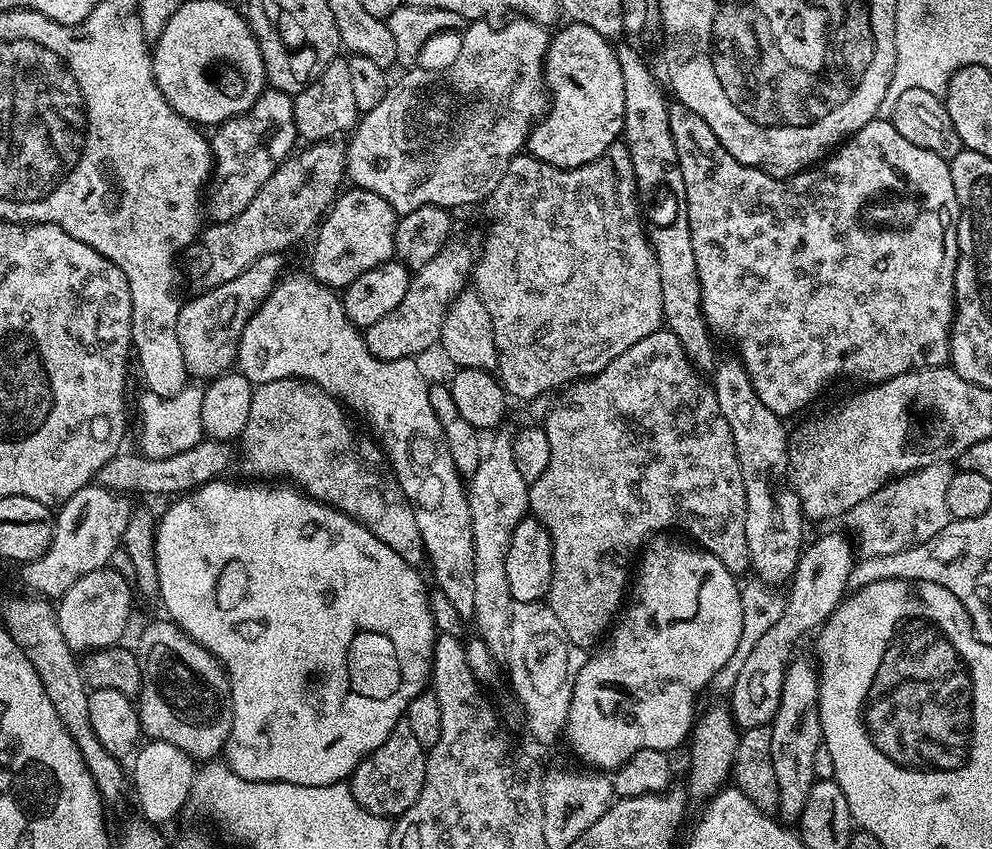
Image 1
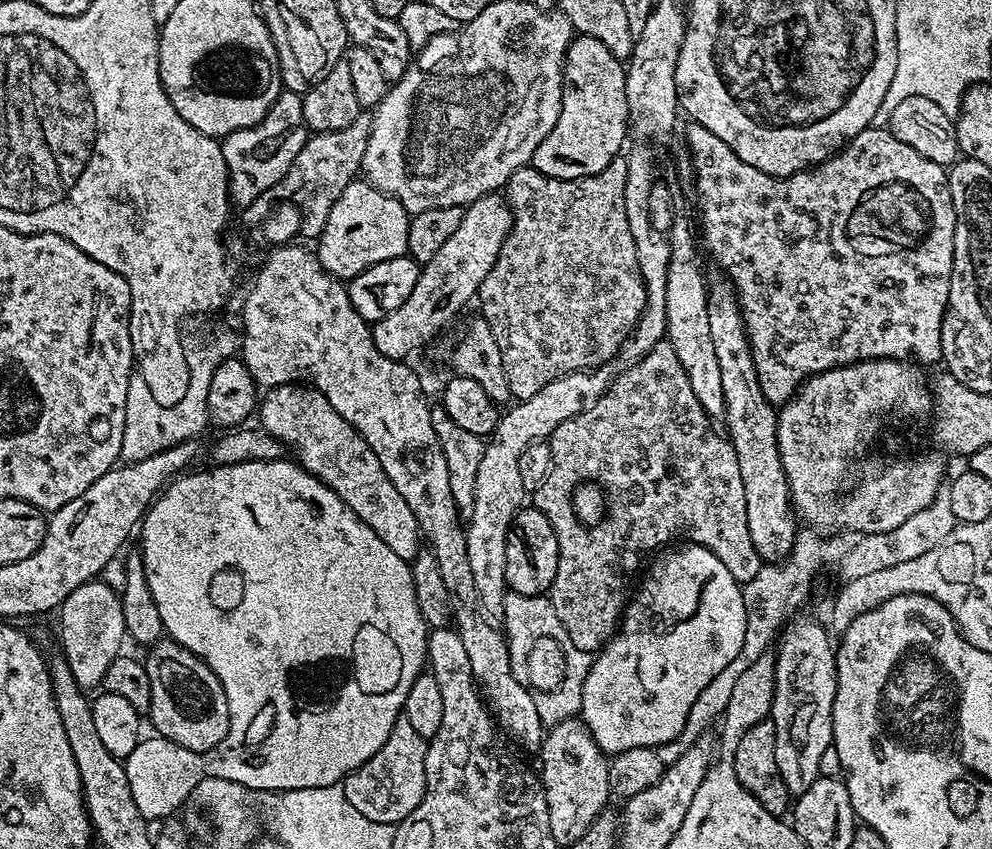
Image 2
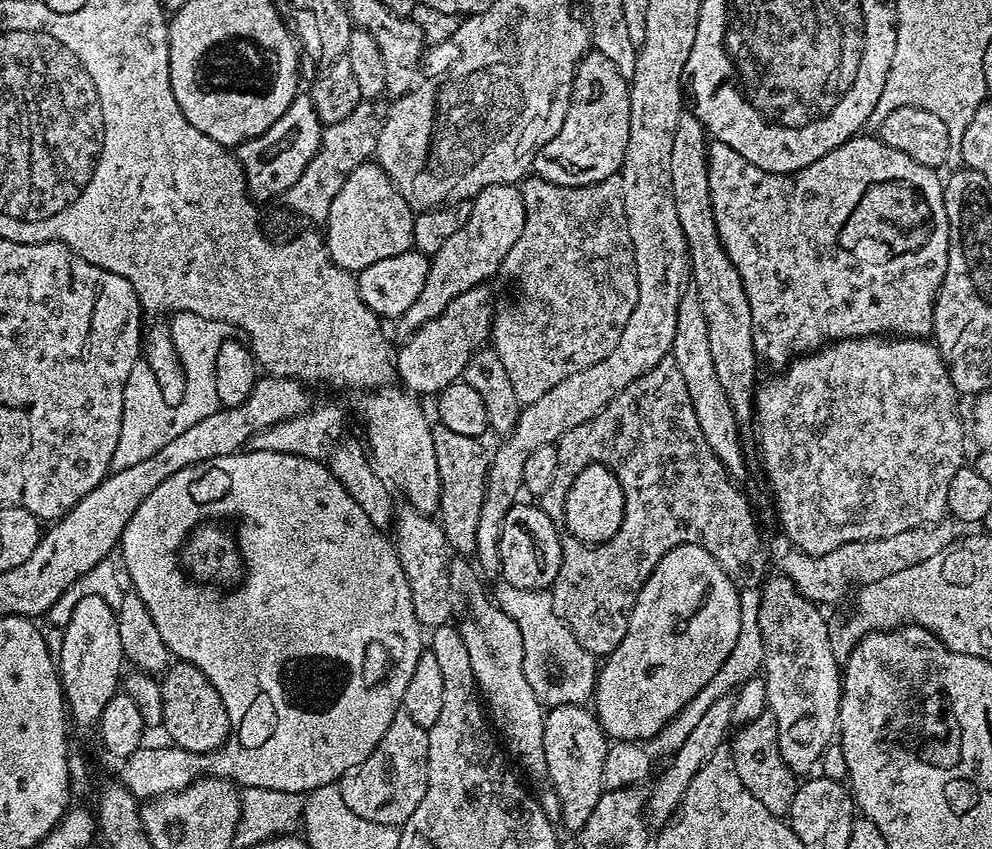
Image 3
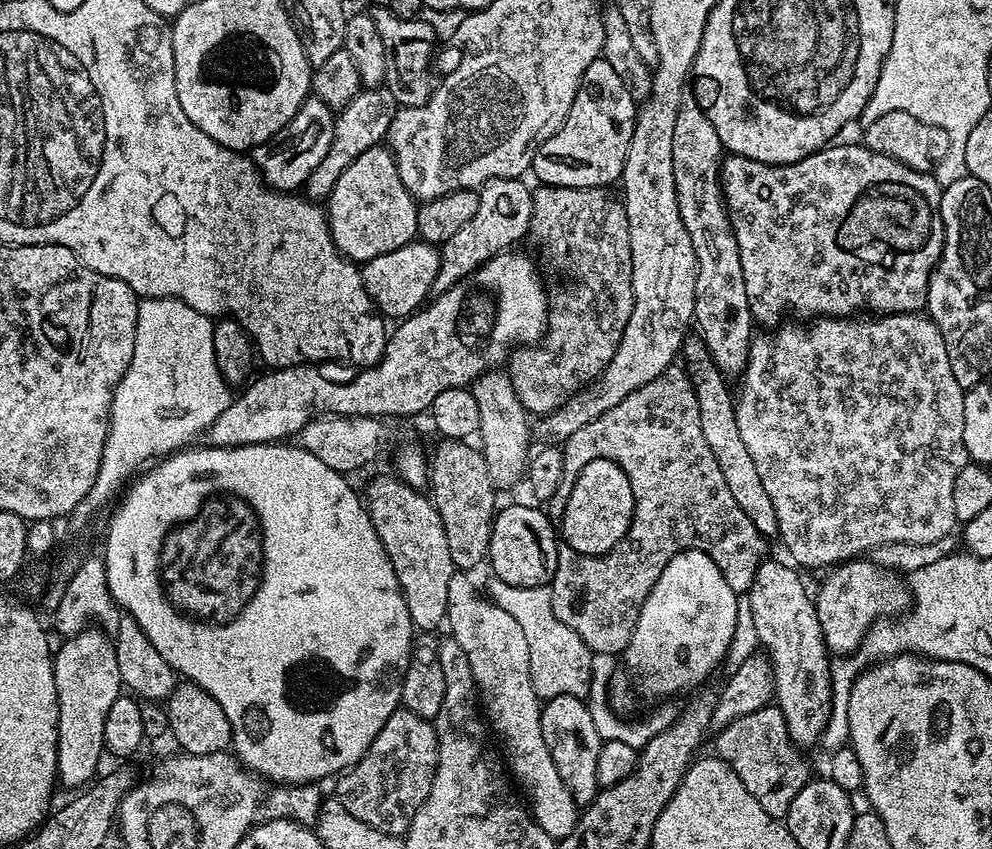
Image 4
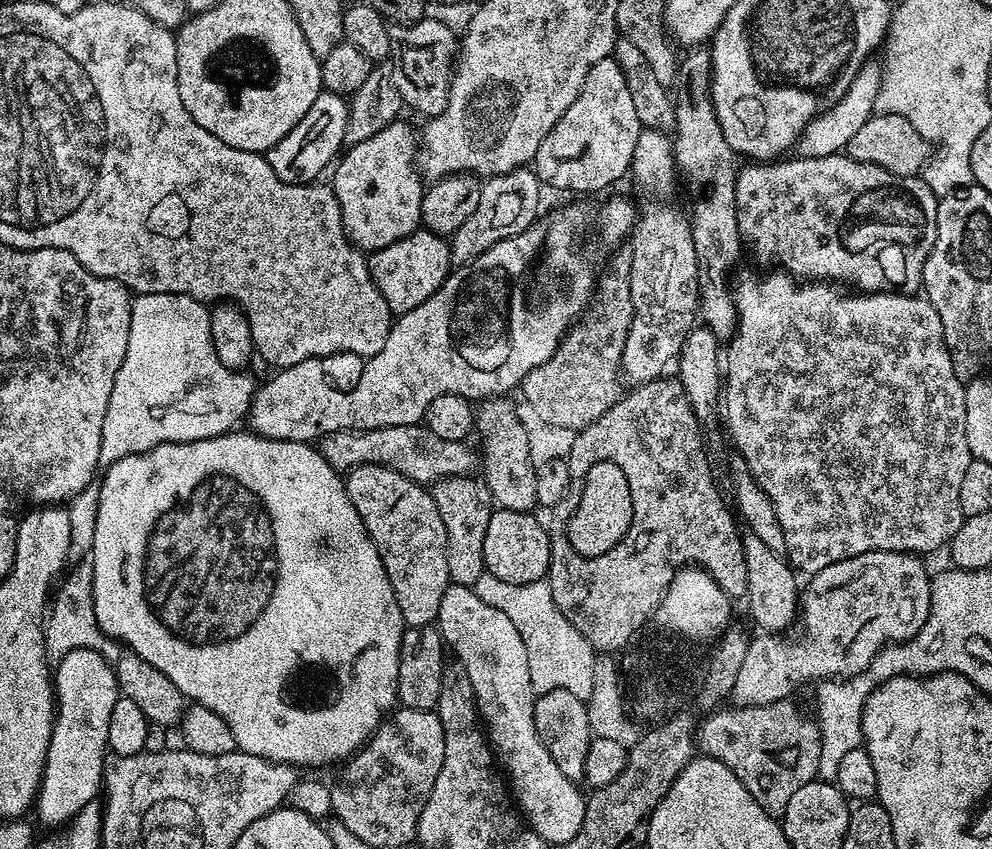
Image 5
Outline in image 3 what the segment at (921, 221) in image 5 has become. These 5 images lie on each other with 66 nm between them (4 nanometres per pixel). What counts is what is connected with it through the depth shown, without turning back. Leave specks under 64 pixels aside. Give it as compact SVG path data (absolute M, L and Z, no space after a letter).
M857 134L853 136L852 139L845 142L842 146L830 150L830 154L818 158L818 162L810 162L810 166L806 166L797 172L767 172L758 166L754 166L754 162L746 162L746 158L742 158L742 154L738 154L738 150L730 150L730 146L726 146L721 140L712 140L708 145L710 202L714 210L714 222L718 226L718 238L722 242L726 254L730 254L730 262L734 262L734 266L742 278L742 286L746 286L746 298L750 302L752 337L754 338L754 350L756 351L756 355L763 363L765 360L766 363L773 364L773 366L776 367L773 369L783 370L787 368L793 360L807 353L815 352L837 340L853 340L859 336L884 336L885 334L892 338L928 338L932 336L936 295L942 286L942 278L946 274L946 262L948 261L948 219L946 218L946 202L944 201L945 181L942 179L942 176L940 180L939 175L941 173L937 171L937 169L922 166L922 162L914 162L914 158L910 158L910 154L902 154L902 150L894 150L894 146L886 146L886 142L882 142L875 135L864 135L865 134Z

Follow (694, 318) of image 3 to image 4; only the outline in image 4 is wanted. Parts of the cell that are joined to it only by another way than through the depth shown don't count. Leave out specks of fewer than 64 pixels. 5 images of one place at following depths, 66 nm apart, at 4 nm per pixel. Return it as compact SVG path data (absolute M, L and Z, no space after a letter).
M689 334L684 337L682 360L685 360L683 363L686 365L688 376L692 379L694 394L698 398L698 418L702 422L702 434L706 438L706 446L710 446L710 451L714 454L718 470L722 470L722 478L726 478L730 494L734 494L734 502L742 506L746 518L754 522L754 526L764 537L779 537L778 514L774 514L774 502L770 502L770 494L766 494L766 486L762 486L762 477L754 466L754 458L750 458L750 450L746 450L746 442L742 442L742 434L738 431L736 402L733 389L728 389L729 381L724 373L718 370L708 352L708 347L704 345L699 335Z

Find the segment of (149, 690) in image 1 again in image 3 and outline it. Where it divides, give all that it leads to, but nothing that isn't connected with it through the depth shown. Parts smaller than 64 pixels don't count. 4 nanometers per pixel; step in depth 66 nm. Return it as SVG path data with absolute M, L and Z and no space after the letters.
M172 662L164 669L159 677L160 692L162 694L162 714L164 715L163 731L168 731L168 736L173 745L185 748L187 752L202 752L211 754L221 748L229 738L232 731L232 719L228 716L228 706L221 689L213 680L206 678L202 670L198 670L187 662Z

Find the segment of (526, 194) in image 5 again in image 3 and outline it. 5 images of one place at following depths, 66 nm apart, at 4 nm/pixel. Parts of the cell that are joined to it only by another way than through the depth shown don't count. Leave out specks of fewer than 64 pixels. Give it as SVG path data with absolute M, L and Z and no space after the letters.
M516 184L486 186L486 190L473 196L471 202L472 209L470 210L470 218L466 218L466 226L462 226L462 230L456 231L442 245L442 250L438 250L438 254L430 257L426 283L422 285L418 299L412 303L410 310L406 310L406 314L402 314L399 320L395 321L394 328L401 332L401 337L411 336L419 328L426 326L426 322L438 318L438 314L442 314L446 310L446 306L450 306L450 302L454 302L454 298L458 298L458 294L466 294L466 290L479 288L488 282L492 275L497 275L506 254L510 254L510 246L514 246L514 242L518 242L518 234L522 234L526 210L522 206L522 194Z

